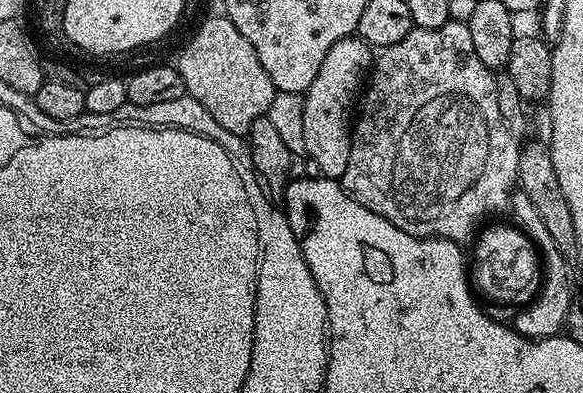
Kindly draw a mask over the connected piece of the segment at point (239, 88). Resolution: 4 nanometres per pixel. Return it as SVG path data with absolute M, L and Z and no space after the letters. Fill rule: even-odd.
M225 16L207 18L195 30L195 35L183 46L177 69L185 84L187 94L193 96L229 132L246 136L253 128L253 120L266 118L269 104L277 93L269 72L261 68L253 44L237 32Z

